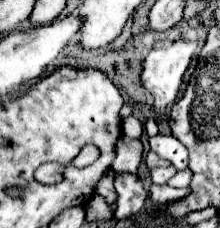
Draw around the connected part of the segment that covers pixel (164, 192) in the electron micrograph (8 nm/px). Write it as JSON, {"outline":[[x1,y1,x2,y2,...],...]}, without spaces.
{"outline":[[152,184,152,186,150,186,150,196,152,196,152,202,154,202,154,204,158,204,158,206,164,206,164,204,170,204,172,200,184,198,184,194,188,194,188,190,186,190,186,188,178,190,178,188,158,186,158,184]]}

